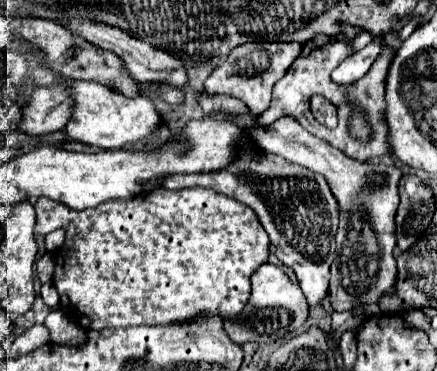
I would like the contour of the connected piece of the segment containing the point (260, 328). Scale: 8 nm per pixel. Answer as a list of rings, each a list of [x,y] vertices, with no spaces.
[[[262,264],[252,274],[252,296],[244,310],[236,316],[236,322],[226,320],[224,328],[236,344],[276,344],[288,334],[298,330],[308,318],[308,302],[298,284],[294,284],[284,270],[272,264]]]

